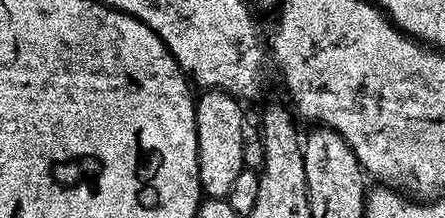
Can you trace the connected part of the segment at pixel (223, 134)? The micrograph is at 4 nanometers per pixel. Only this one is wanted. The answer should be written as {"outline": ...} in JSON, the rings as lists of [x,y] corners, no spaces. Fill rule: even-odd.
{"outline":[[[210,88],[195,98],[195,127],[197,128],[197,164],[199,165],[199,183],[207,198],[226,198],[233,188],[234,181],[243,169],[243,127],[244,107],[240,99],[224,90]]]}

